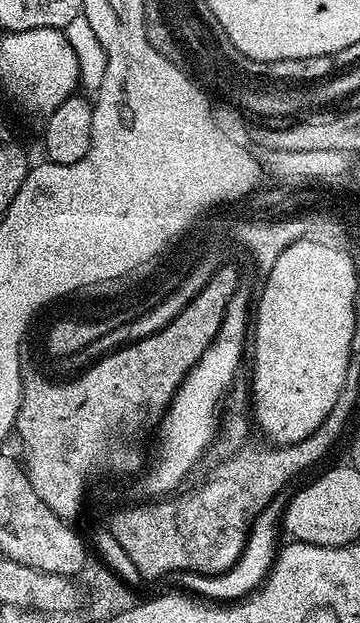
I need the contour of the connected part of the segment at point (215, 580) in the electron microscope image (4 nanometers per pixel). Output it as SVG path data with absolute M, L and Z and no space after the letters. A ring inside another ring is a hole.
M286 490L281 491L254 518L241 556L234 562L231 568L218 574L179 572L174 574L173 581L176 581L179 586L187 588L184 590L211 601L237 601L254 592L264 582L269 570L272 568L273 562L276 560L276 554L279 549L279 544L277 545L277 529L279 533L279 524L282 522L285 509L289 505L289 498L290 494Z

